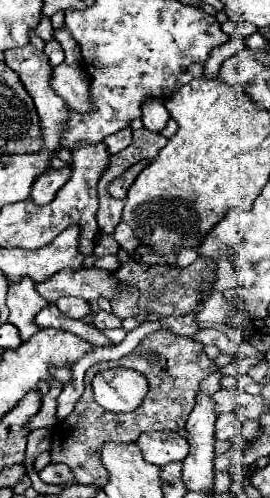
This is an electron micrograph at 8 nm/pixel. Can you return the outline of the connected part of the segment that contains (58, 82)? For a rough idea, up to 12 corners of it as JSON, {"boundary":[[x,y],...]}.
{"boundary":[[63,62],[51,86],[77,112],[93,106],[83,68]]}

